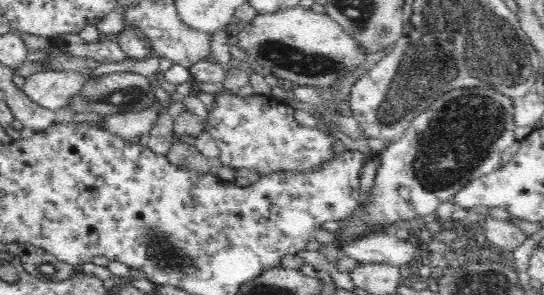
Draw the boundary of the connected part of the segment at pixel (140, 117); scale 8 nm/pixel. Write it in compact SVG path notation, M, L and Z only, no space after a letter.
M157 102L152 105L152 109L144 109L144 111L106 114L102 121L97 122L97 127L123 141L138 143L142 135L148 135L154 129L159 113L160 107Z

